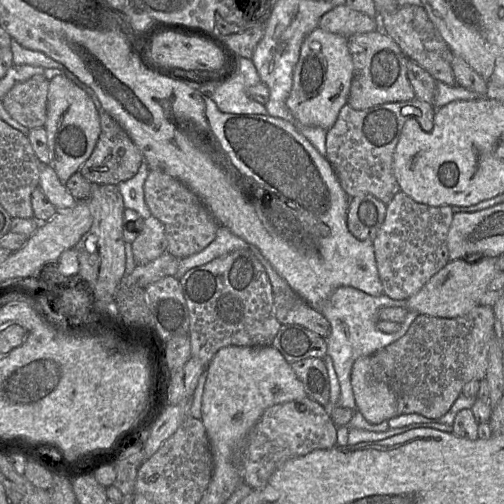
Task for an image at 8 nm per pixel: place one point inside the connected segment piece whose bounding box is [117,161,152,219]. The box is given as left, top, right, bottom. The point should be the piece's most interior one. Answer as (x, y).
(132, 191)

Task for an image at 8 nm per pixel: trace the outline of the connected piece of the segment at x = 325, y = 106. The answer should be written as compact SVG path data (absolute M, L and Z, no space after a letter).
M317 27L304 39L293 70L292 88L286 100L291 114L303 125L330 129L347 103L353 78L348 39Z

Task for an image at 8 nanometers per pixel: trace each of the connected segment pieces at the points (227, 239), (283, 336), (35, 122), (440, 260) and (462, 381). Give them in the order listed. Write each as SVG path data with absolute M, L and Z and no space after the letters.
M219 226L215 239L202 251L180 259L175 278L180 280L192 268L207 264L230 252L250 247L246 241L234 235L224 226Z
M281 325L271 345L289 364L327 354L326 339L300 325Z
M44 74L15 84L3 97L2 103L17 122L34 129L45 126L49 80Z
M401 190L386 204L385 219L373 240L384 295L407 300L450 261L447 236L453 215L451 206L418 203Z
M477 305L468 313L454 318L420 314L401 338L370 356L372 373L393 392L399 414L416 413L427 418L439 418L451 408L466 383L485 377L488 351L495 336L495 322L493 308L482 305Z

